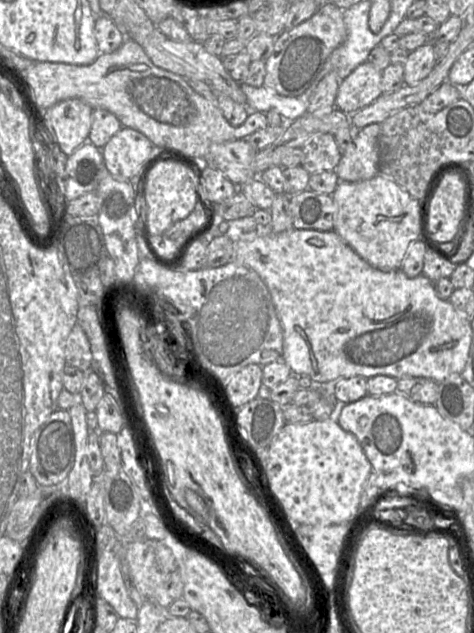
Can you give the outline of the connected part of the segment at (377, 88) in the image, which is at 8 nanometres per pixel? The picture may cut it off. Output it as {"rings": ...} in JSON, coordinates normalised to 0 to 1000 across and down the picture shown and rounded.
{"rings":[[[778,98],[753,104],[719,130],[707,169],[732,180],[776,167],[808,148],[804,112]]]}

